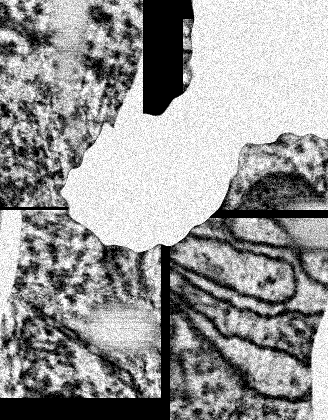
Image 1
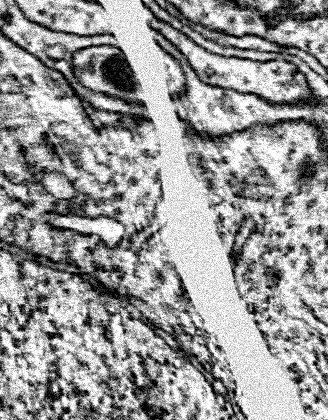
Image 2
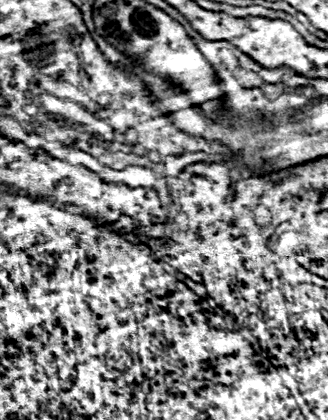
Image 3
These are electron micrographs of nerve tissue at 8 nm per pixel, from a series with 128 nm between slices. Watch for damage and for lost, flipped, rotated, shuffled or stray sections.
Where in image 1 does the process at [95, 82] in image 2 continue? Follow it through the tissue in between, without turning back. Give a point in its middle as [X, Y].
[274, 281]

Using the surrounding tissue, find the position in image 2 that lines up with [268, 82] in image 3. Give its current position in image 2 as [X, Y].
[284, 128]

